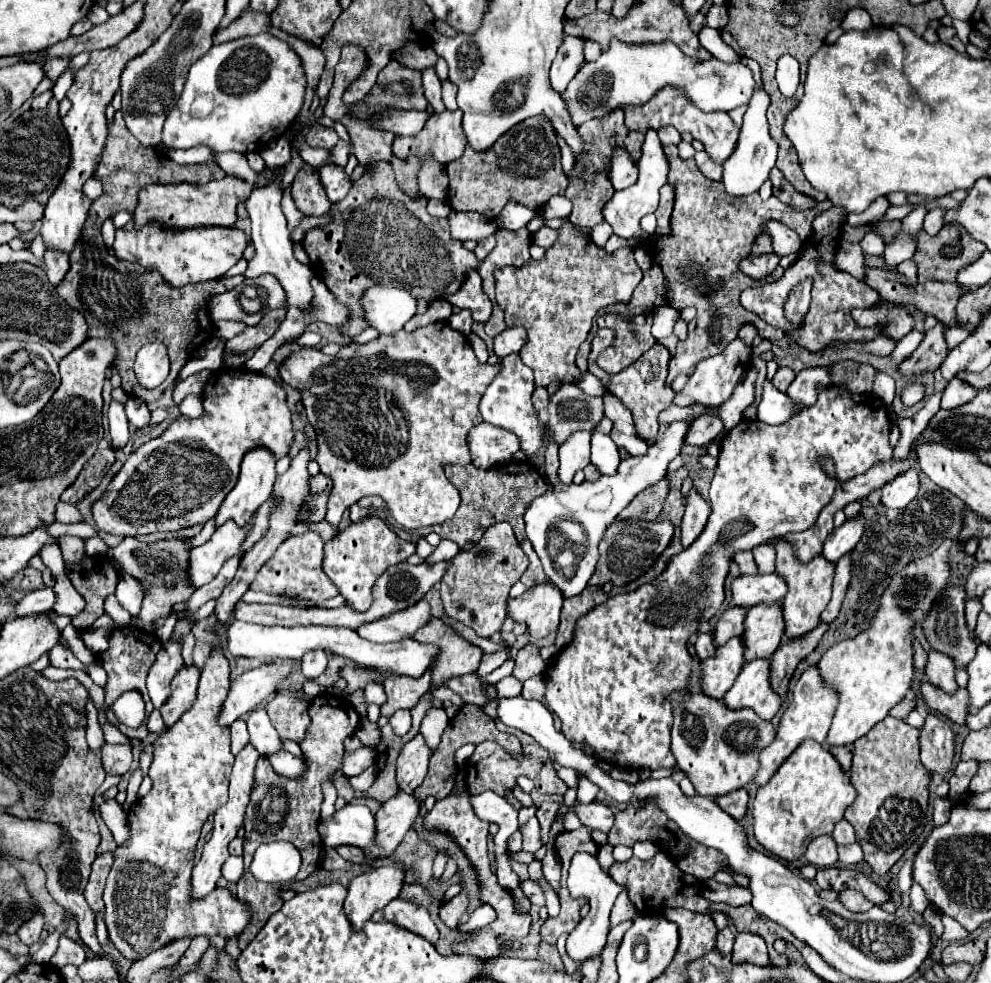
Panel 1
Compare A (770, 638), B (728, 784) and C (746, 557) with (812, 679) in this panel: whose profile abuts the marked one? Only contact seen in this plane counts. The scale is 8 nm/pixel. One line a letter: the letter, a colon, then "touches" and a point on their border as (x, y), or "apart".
A: apart
B: touches (759, 755)
C: apart

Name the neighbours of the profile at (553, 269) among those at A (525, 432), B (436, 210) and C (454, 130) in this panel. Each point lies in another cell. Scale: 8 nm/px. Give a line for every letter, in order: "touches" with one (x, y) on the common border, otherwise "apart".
A: touches (530, 368)
B: apart
C: apart

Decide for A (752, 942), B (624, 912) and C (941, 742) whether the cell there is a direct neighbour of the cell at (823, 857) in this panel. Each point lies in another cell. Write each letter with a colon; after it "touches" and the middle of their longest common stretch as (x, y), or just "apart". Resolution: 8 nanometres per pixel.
A: apart
B: apart
C: apart

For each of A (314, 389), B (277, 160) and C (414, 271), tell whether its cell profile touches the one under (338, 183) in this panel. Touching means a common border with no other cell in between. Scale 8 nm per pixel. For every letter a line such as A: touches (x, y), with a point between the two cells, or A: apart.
A: apart
B: apart
C: touches (345, 196)

